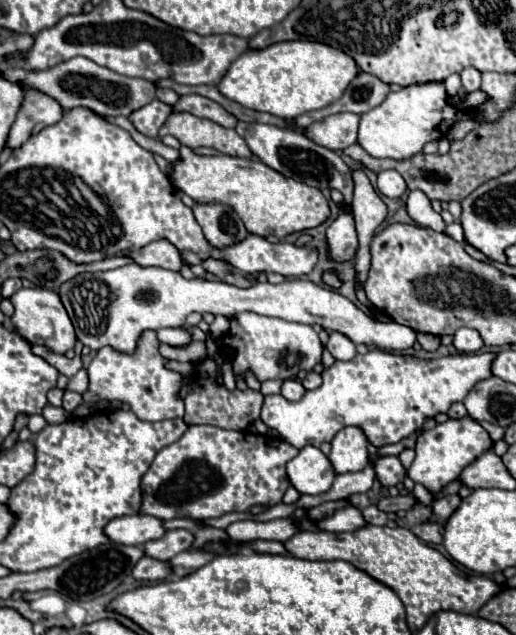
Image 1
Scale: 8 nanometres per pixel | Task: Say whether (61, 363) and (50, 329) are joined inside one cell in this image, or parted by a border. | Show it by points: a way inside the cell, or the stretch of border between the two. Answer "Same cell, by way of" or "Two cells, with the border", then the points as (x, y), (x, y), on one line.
Two cells, with the border (30, 343), (47, 346), (48, 348), (50, 348), (50, 350), (52, 350), (52, 352), (56, 352), (56, 354), (66, 355)

